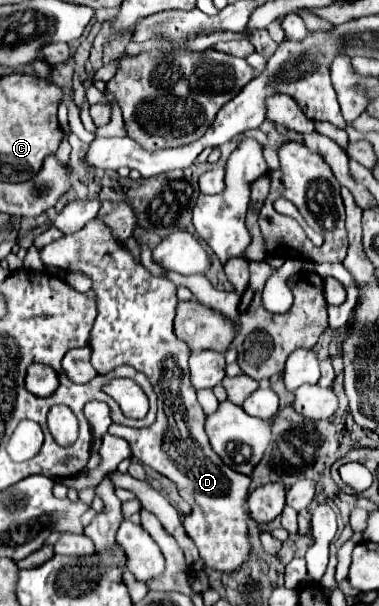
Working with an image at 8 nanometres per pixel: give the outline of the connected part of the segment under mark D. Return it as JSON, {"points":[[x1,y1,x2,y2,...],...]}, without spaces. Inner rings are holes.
{"points":[[90,220,78,234,62,236,48,244,40,250,40,258,46,266,88,274,94,280,94,288,98,288,98,322,88,340,92,350,90,362,96,372,108,374,122,364,130,364,146,374,158,396,158,416,152,426,132,428,112,424,108,432,124,438,138,462,170,478,178,486,180,496,192,504,192,514,184,518,184,530,198,546,204,564,218,572,238,570,250,558,252,548,246,534,248,514,244,510,250,478,228,468,210,448,204,432,204,412,188,376,190,348,176,338,172,328,178,304,174,282,156,278,142,264,134,262,100,220],[90,228,102,228,102,232,92,236]]}

